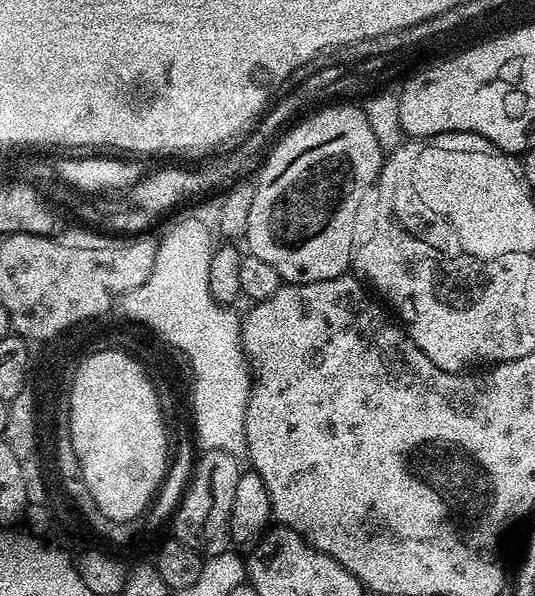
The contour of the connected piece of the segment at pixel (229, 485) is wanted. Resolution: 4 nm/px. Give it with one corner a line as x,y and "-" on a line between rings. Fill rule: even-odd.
205,450
204,456
195,460
191,479
184,495
170,519
171,534
179,543
185,543
191,551
197,551
201,557
225,554
230,536
228,522
230,509
234,509
234,493
238,489
238,477
242,470
241,460
225,451

